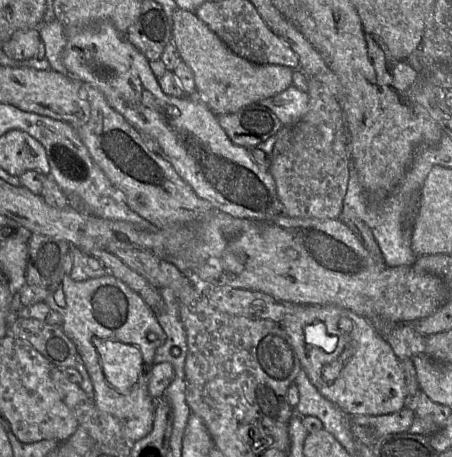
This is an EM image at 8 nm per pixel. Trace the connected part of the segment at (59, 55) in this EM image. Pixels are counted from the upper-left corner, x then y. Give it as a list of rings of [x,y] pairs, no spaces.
[[[56,18],[44,22],[39,28],[39,36],[44,43],[45,58],[50,63],[50,69],[61,74],[68,74],[63,63],[63,52],[67,37],[62,24]]]

